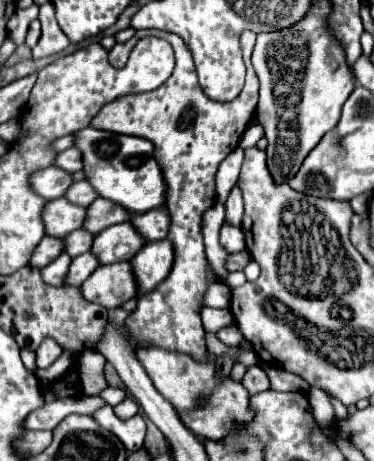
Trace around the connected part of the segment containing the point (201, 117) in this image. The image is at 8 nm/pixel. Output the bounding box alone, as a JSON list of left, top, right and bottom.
[92,29,258,361]

